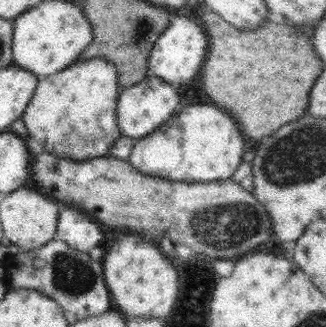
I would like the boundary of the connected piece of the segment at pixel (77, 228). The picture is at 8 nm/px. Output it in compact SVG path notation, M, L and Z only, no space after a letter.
M68 205L59 211L58 223L56 227L56 238L66 242L72 249L89 253L94 247L100 245L104 237L104 233L100 231L100 227L94 223L90 217L80 209L70 209Z

